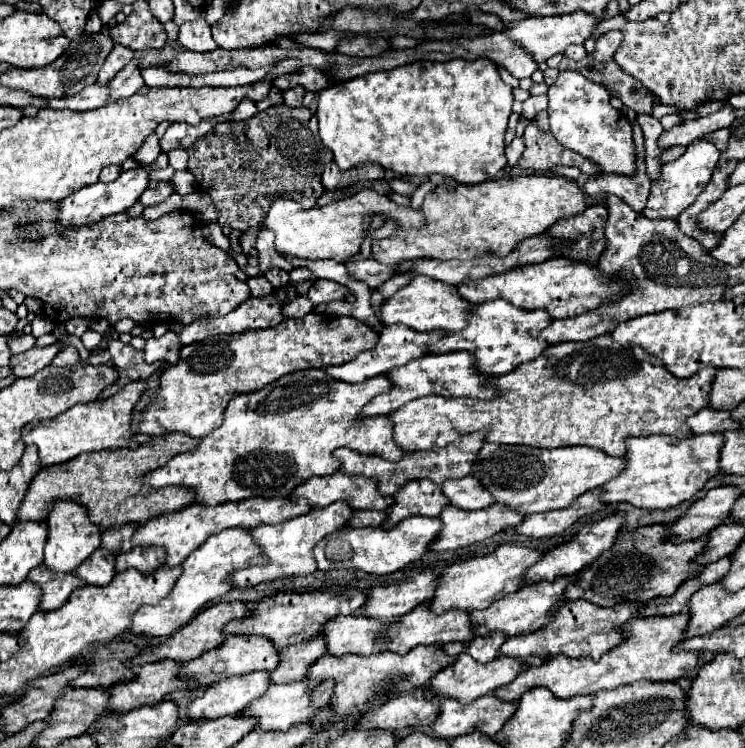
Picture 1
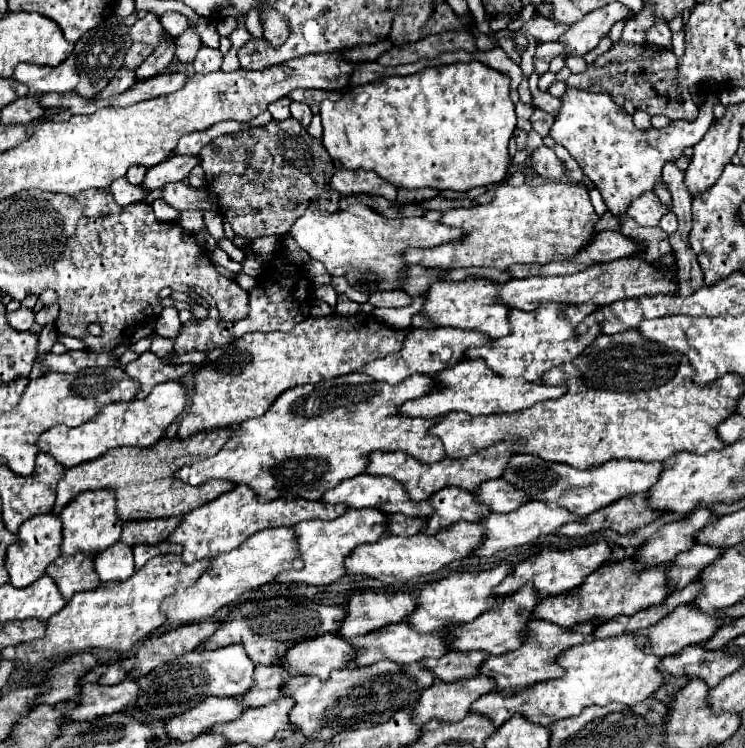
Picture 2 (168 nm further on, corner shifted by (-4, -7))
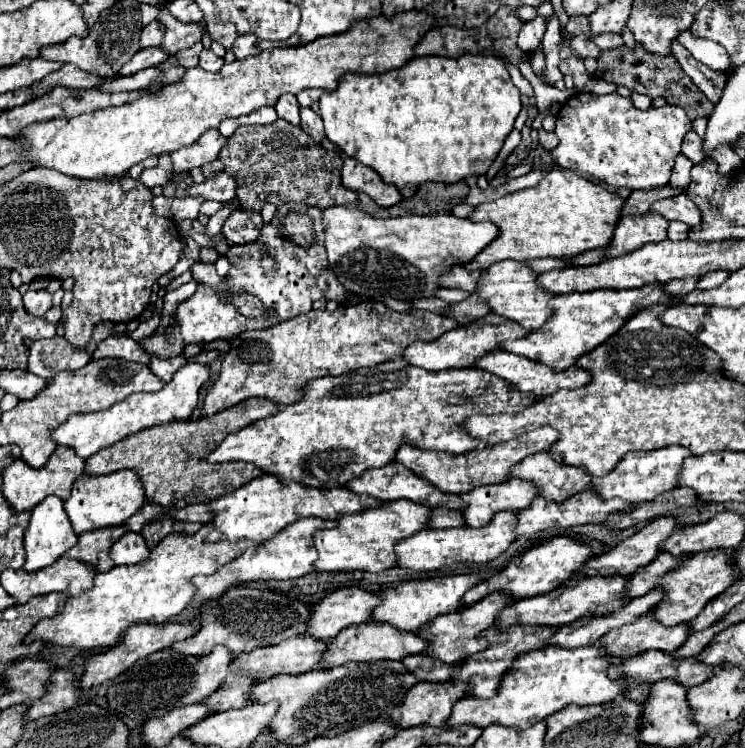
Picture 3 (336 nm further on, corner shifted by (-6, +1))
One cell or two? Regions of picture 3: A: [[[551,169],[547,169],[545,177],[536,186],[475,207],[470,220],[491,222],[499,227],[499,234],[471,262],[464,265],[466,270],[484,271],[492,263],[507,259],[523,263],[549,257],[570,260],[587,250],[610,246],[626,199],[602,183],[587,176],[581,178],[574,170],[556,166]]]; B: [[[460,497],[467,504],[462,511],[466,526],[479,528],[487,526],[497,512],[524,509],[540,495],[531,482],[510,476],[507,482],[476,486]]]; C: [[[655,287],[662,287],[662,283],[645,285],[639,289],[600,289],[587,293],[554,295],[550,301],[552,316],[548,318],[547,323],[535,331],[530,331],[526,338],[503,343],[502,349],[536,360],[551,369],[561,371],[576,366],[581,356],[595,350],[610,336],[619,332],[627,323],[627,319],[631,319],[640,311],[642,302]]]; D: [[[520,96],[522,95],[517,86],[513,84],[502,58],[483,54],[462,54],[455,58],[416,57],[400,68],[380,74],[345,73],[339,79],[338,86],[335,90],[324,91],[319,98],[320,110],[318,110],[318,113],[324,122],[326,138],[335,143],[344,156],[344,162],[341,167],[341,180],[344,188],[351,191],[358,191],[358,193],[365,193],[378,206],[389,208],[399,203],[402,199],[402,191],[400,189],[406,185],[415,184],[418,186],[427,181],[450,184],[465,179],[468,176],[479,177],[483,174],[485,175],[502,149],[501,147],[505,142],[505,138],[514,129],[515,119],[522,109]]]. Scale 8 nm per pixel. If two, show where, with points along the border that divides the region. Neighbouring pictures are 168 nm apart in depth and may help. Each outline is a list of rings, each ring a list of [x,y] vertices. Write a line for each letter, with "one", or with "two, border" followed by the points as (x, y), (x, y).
A: one
B: one
C: one
D: two, border (344, 156), (354, 157), (369, 165), (387, 183), (392, 183), (399, 189)

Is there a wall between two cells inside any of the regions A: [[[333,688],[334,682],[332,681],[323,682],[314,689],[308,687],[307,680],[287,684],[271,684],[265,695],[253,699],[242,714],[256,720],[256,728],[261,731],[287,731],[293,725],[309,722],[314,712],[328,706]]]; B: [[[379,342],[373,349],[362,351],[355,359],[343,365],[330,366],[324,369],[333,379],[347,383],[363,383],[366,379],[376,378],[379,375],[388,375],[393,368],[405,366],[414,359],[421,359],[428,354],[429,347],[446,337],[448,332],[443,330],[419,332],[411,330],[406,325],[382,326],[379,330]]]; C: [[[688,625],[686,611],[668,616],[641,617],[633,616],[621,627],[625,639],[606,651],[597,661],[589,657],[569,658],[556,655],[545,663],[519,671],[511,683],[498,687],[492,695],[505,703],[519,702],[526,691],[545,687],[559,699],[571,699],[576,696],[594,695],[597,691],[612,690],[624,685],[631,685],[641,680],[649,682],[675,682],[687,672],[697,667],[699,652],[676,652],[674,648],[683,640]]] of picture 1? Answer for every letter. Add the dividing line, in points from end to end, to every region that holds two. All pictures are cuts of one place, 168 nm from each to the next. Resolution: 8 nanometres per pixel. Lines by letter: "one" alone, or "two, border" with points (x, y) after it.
A: one
B: one
C: one

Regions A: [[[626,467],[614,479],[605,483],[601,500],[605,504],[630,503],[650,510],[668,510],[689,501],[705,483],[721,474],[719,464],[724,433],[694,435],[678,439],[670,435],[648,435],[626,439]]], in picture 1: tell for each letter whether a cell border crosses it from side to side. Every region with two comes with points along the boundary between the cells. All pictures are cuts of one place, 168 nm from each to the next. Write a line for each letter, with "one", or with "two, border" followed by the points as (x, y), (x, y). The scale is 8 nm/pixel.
A: one

